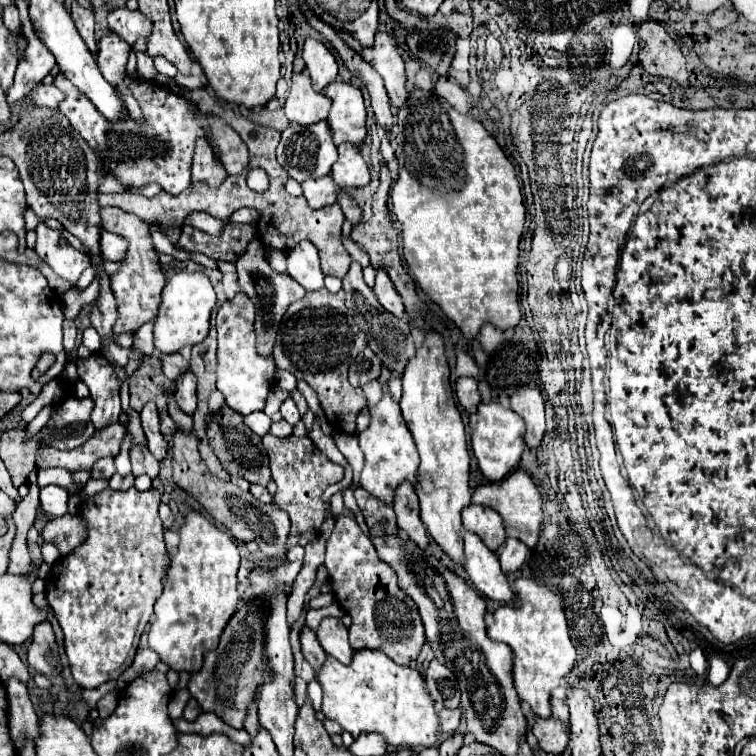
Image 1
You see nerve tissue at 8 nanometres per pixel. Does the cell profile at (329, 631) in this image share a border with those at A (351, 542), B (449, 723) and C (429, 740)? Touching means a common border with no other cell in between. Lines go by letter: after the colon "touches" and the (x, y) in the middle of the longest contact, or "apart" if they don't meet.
A: touches (349, 642)
B: apart
C: touches (340, 661)

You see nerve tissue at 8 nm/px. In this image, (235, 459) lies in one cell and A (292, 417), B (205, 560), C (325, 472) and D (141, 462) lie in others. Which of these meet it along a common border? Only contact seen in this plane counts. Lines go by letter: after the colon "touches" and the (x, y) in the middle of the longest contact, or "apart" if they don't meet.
A: apart
B: apart
C: touches (268, 458)
D: apart

